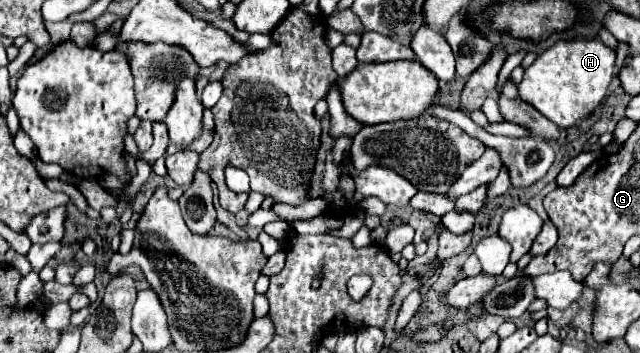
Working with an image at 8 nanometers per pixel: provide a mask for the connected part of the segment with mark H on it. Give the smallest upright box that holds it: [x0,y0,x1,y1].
[518,39,616,127]

